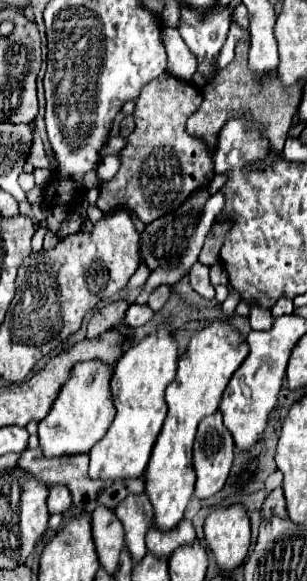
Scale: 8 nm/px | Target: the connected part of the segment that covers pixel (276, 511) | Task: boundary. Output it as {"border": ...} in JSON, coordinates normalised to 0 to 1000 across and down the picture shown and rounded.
{"border":[[[919,838],[893,842],[886,849],[866,852],[860,869],[853,869],[853,893],[879,893],[886,886],[932,890],[932,859],[919,852]]]}

